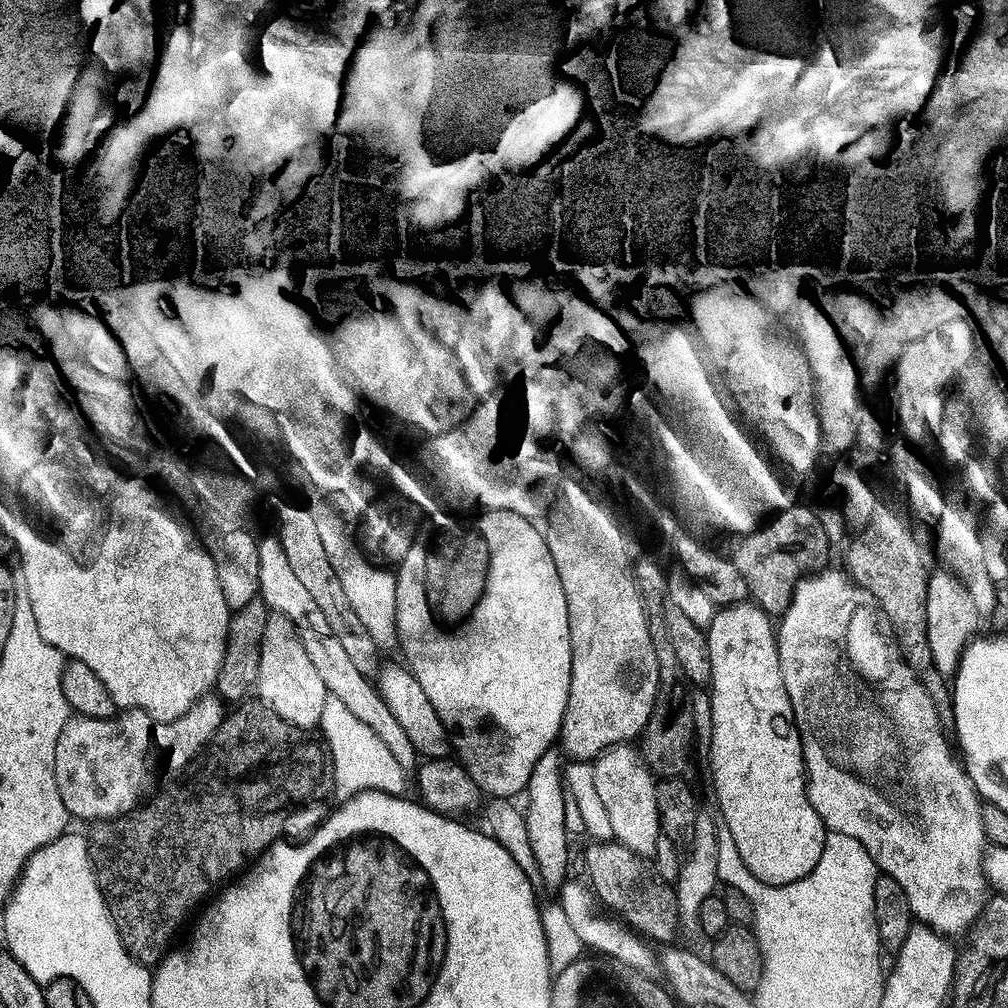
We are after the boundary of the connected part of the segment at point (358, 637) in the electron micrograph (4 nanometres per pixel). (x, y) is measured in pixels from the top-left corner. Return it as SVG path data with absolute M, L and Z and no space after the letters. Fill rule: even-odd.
M282 502L276 508L276 520L281 525L276 530L276 535L286 552L290 570L294 570L298 582L302 582L302 586L308 591L310 598L314 598L314 602L317 604L318 610L322 610L326 622L330 622L330 630L334 630L334 638L338 638L338 642L342 642L342 647L346 649L346 654L350 654L354 666L358 666L358 670L365 674L375 673L378 668L378 663L376 664L378 649L374 638L370 638L370 634L366 634L366 626L362 626L358 614L354 614L354 609L350 607L350 602L340 585L340 579L335 576L334 569L326 558L326 551L322 547L321 539L318 538L317 526L313 521L312 514L306 506L300 506Z

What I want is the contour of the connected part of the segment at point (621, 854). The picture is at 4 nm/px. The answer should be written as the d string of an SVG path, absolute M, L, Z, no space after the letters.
M592 842L589 845L584 852L584 864L588 867L589 878L592 879L590 888L595 899L599 903L601 900L602 903L613 908L625 920L623 923L630 924L628 926L641 937L649 936L652 940L668 940L664 942L675 941L672 939L676 936L676 928L681 927L681 922L673 885L669 881L663 880L645 857L638 855L626 846L615 842Z

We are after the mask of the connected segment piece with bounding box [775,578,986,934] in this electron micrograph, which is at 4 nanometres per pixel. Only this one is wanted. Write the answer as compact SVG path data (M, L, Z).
M803 578L797 579L796 586L792 590L792 597L786 606L786 610L779 617L778 627L775 629L776 645L778 646L778 662L782 670L782 682L786 686L788 701L792 707L792 718L796 722L796 729L802 742L804 751L804 770L808 782L808 801L810 806L818 814L818 818L823 822L828 832L841 832L850 834L870 854L870 858L875 862L877 869L883 875L894 878L894 882L904 891L904 897L908 903L908 908L912 911L913 917L923 927L932 929L933 932L949 934L948 932L964 932L967 928L971 929L980 918L980 911L984 909L986 895L986 881L984 878L983 862L986 851L986 841L982 830L982 814L980 806L981 797L978 795L975 786L972 785L971 778L968 777L965 765L959 759L952 757L952 752L948 749L948 740L944 737L944 732L940 729L941 717L936 711L935 704L932 703L924 683L919 676L913 672L912 668L906 663L901 653L896 650L888 651L886 658L886 672L876 672L867 680L864 676L859 676L851 668L850 658L818 658L814 664L790 664L800 658L796 658L796 652L800 644L792 644L792 636L800 638L802 632L798 630L798 622L802 624L802 594L806 594L806 588L812 590L812 584L807 584Z

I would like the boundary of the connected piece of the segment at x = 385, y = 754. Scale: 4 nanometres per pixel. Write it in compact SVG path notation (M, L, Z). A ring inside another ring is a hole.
M329 699L322 710L322 718L318 725L319 731L324 731L323 743L326 745L327 755L330 757L330 776L336 779L336 792L340 798L356 796L360 792L391 792L403 793L406 773L402 766L398 766L394 754L386 750L386 742L365 726L342 706L342 702Z

